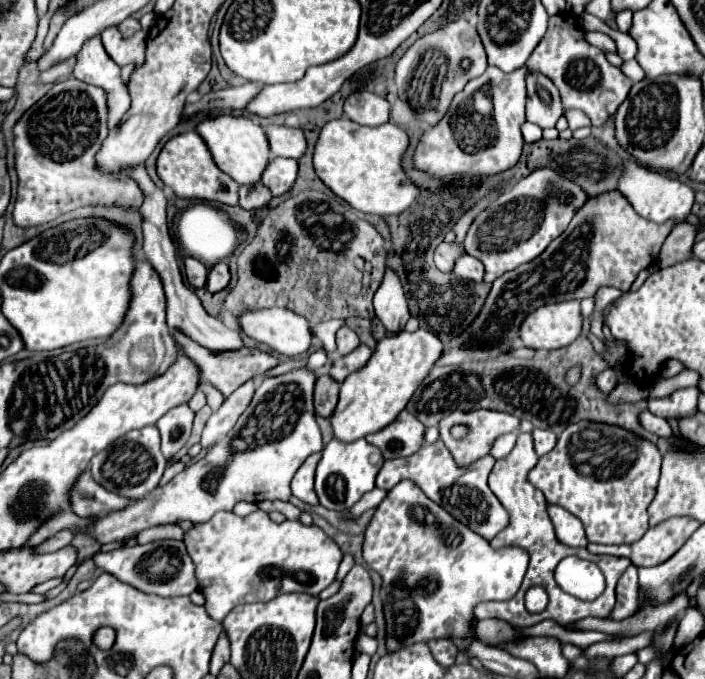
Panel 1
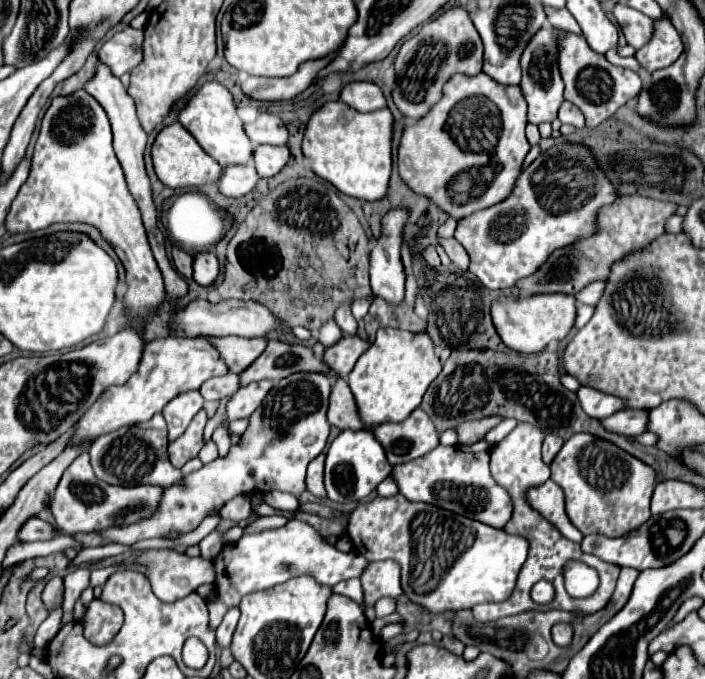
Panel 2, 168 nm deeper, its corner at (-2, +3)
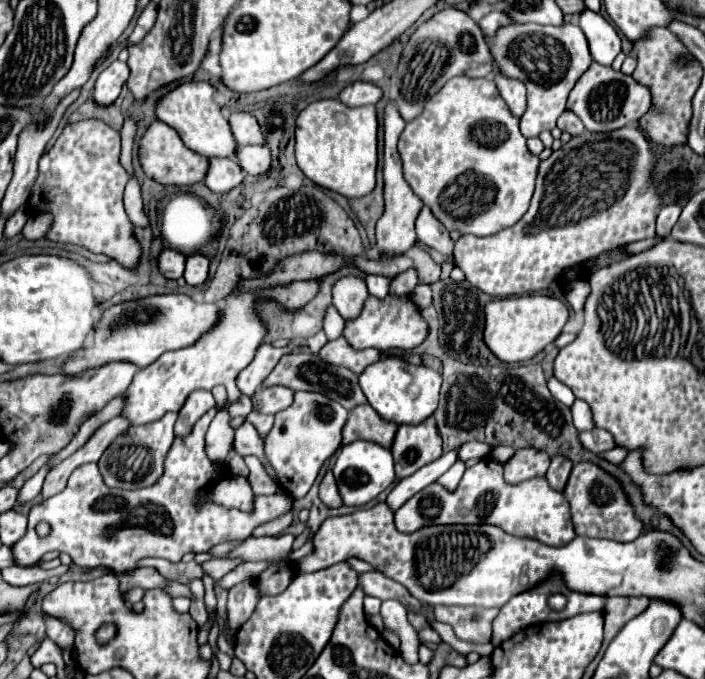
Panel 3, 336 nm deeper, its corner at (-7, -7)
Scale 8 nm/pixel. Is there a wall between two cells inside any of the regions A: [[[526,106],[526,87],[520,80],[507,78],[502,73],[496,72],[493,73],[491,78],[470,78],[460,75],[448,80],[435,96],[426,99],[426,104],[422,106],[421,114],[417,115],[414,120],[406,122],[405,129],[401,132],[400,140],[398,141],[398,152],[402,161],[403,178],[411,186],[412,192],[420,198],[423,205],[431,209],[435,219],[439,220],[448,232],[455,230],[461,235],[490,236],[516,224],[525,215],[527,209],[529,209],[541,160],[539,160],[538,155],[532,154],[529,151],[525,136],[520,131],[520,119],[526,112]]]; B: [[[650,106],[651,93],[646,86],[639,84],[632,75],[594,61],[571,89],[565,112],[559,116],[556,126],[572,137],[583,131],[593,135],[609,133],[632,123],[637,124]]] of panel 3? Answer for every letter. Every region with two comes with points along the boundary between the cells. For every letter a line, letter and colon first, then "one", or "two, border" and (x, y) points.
A: two, border (492, 76), (495, 87), (506, 107), (519, 119)
B: two, border (566, 109), (570, 109), (577, 116), (586, 130)

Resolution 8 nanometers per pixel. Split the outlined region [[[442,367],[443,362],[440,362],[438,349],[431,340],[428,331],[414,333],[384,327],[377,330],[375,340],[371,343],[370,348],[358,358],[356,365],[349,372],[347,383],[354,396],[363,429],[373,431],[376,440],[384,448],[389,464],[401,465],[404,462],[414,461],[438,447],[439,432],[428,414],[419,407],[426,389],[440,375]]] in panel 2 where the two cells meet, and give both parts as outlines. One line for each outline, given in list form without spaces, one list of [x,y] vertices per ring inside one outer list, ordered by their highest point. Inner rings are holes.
[[[384,327],[377,330],[370,348],[358,358],[347,381],[354,396],[364,430],[373,431],[384,423],[398,423],[420,407],[426,389],[442,371],[438,349],[428,331],[406,332]]]
[[[419,407],[406,420],[380,424],[373,433],[391,465],[414,461],[439,445],[439,432],[428,414]]]

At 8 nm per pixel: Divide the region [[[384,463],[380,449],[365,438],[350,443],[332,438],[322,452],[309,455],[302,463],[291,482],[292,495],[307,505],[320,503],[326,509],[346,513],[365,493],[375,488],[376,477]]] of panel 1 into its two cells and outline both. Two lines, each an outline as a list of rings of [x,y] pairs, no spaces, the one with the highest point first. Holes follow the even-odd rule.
[[[332,438],[325,444],[315,471],[315,491],[319,503],[326,509],[347,512],[368,491],[375,488],[375,481],[385,463],[385,457],[376,446],[368,443],[365,438],[346,443]]]
[[[322,452],[309,455],[291,482],[293,497],[301,499],[303,503],[310,506],[319,504],[315,491],[315,471],[321,458]]]

